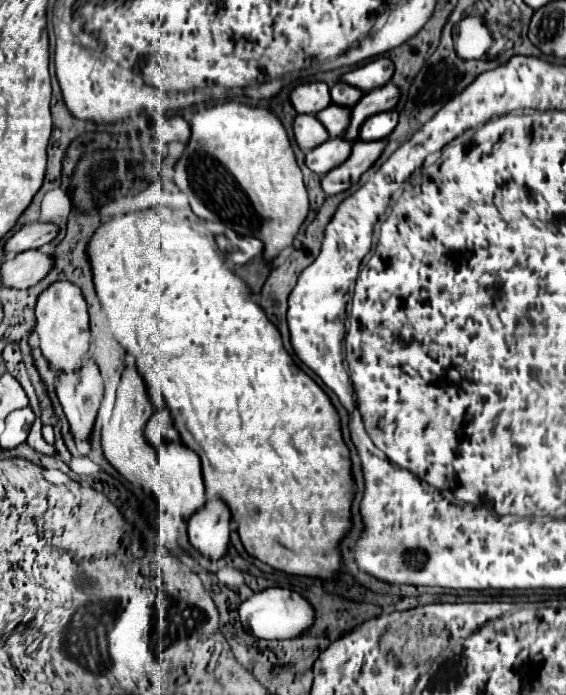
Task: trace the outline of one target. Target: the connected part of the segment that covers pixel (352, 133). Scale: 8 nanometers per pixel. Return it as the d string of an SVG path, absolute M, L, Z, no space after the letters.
M387 83L381 89L373 89L369 93L365 93L361 97L361 101L351 109L351 125L343 137L355 141L359 137L361 123L371 115L377 115L385 109L393 109L399 103L399 97L401 97L401 91L393 83Z

